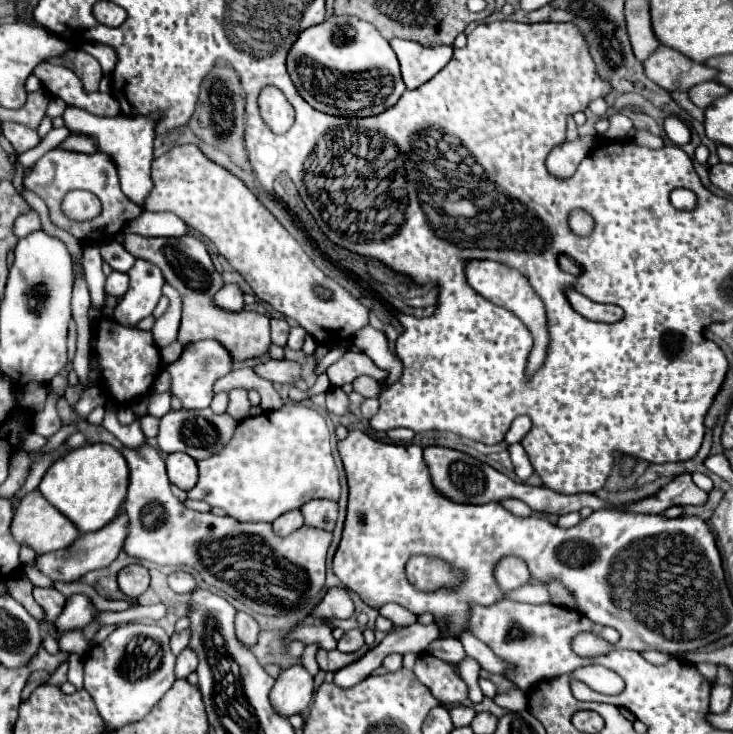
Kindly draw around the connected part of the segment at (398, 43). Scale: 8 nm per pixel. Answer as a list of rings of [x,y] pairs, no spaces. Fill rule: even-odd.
[[[392,38],[390,46],[400,60],[402,78],[408,90],[414,90],[426,84],[430,78],[434,78],[450,62],[454,52],[452,46],[424,48],[418,42],[398,40],[398,38]]]

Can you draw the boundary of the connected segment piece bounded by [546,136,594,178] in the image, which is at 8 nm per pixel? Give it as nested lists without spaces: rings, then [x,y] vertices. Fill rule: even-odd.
[[[580,136],[572,142],[558,144],[548,156],[546,168],[552,170],[554,176],[568,178],[568,174],[572,174],[578,168],[578,164],[588,156],[592,142],[594,142],[594,136]]]

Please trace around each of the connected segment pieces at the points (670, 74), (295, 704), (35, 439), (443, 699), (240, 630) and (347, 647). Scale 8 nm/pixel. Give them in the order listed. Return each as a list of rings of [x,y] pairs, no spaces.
[[[658,46],[644,62],[644,74],[666,92],[686,92],[692,86],[714,80],[716,70],[698,62],[690,62],[684,54],[676,54],[666,46]]]
[[[292,666],[276,678],[270,690],[270,704],[280,716],[290,718],[294,714],[302,714],[308,708],[312,700],[312,690],[314,680],[306,672],[306,668]]]
[[[28,432],[28,434],[24,436],[24,440],[22,440],[22,450],[26,450],[26,452],[36,452],[36,450],[40,450],[42,446],[46,446],[46,442],[48,442],[48,438],[44,438],[44,436],[36,434],[36,432]]]
[[[422,654],[414,666],[416,678],[430,688],[434,698],[442,704],[466,704],[468,686],[462,680],[458,666],[446,660],[440,660],[432,654]]]
[[[236,612],[236,636],[244,642],[244,646],[252,646],[258,640],[258,624],[256,620],[246,612]]]
[[[356,628],[356,630],[348,630],[340,640],[338,640],[338,650],[340,652],[356,652],[358,648],[364,646],[364,636],[362,636],[362,630]]]

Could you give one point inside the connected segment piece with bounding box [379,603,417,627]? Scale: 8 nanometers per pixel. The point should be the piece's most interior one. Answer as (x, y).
(400, 617)

